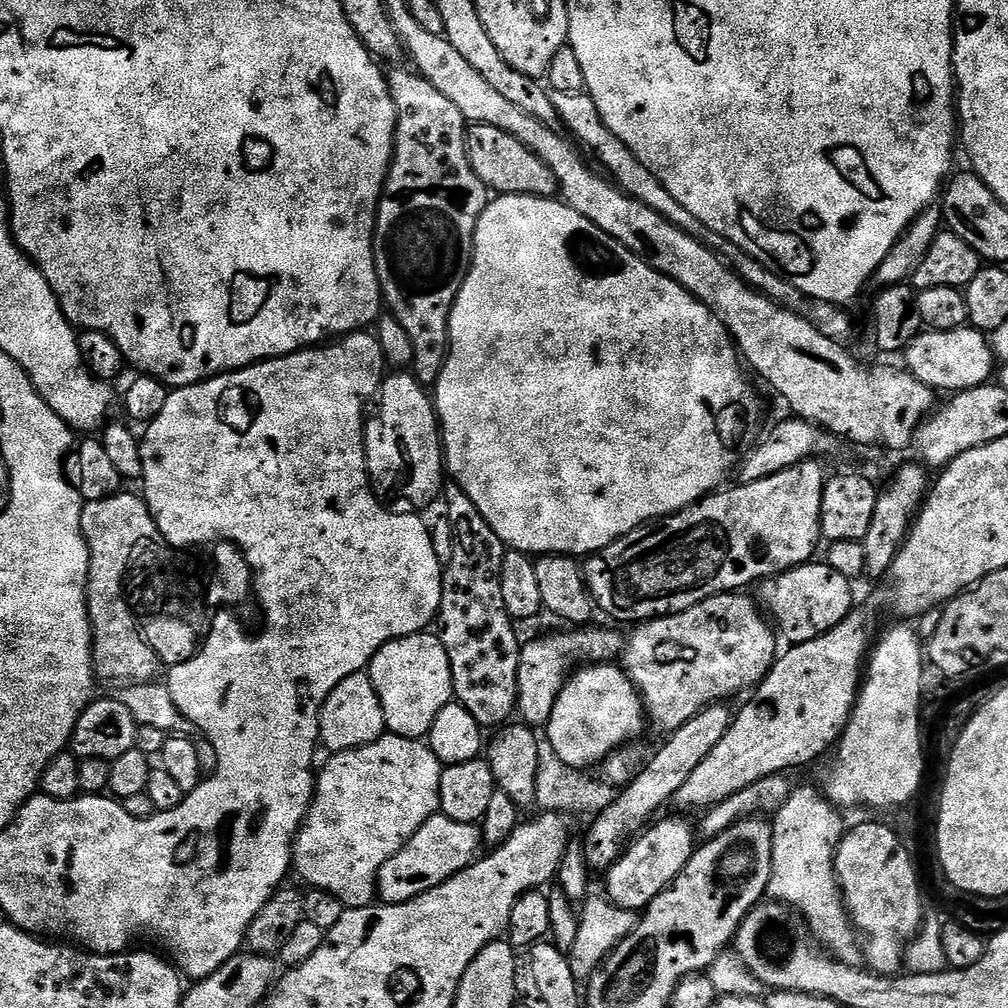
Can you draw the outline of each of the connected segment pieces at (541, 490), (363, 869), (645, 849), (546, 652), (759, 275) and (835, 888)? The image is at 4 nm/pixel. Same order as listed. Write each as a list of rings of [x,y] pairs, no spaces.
[[[501,195],[499,198],[493,199],[488,207],[484,209],[479,222],[476,224],[472,268],[468,271],[466,282],[462,286],[450,314],[448,339],[450,341],[448,357],[444,363],[442,374],[434,385],[434,403],[442,433],[446,472],[468,495],[470,502],[474,502],[474,506],[478,506],[482,518],[486,518],[486,522],[492,527],[494,534],[498,534],[501,542],[509,549],[518,552],[559,554],[573,558],[587,558],[593,554],[598,554],[603,548],[610,546],[618,538],[630,534],[635,528],[642,528],[654,520],[661,520],[663,516],[672,516],[676,512],[681,512],[683,508],[689,508],[691,504],[696,504],[704,497],[712,495],[723,485],[720,483],[731,472],[733,475],[734,469],[742,459],[742,454],[757,443],[758,437],[761,435],[760,415],[763,414],[764,408],[760,405],[759,398],[756,397],[755,386],[748,381],[749,373],[738,355],[738,349],[731,334],[726,330],[726,326],[701,300],[694,299],[685,288],[678,286],[678,282],[674,282],[669,276],[663,276],[661,272],[651,268],[641,256],[635,256],[629,248],[622,246],[622,242],[618,242],[610,234],[606,234],[606,230],[598,230],[598,226],[594,226],[594,222],[590,222],[590,218],[582,218],[582,214],[578,214],[578,210],[574,210],[569,204],[556,198]]]
[[[391,734],[378,737],[370,746],[337,752],[327,758],[329,760],[325,762],[324,769],[319,769],[316,777],[316,792],[312,796],[312,805],[308,807],[308,812],[304,815],[304,822],[301,824],[299,832],[296,833],[296,843],[292,846],[294,872],[297,872],[308,883],[308,886],[321,888],[330,894],[334,894],[344,904],[345,909],[366,908],[377,899],[376,879],[378,878],[378,870],[382,870],[382,866],[386,861],[398,850],[402,850],[402,846],[408,844],[408,839],[431,816],[435,816],[440,812],[440,774],[442,765],[440,759],[432,753],[432,749],[428,747],[423,739],[411,740],[410,738],[402,738]]]
[[[668,816],[665,820],[659,820],[645,827],[625,848],[620,859],[607,869],[606,896],[620,908],[633,910],[647,908],[651,900],[658,898],[662,889],[672,884],[674,878],[678,878],[678,874],[682,874],[686,862],[690,862],[693,852],[698,847],[693,821],[683,820],[680,816]]]
[[[576,626],[572,632],[552,632],[549,636],[540,636],[523,645],[520,649],[520,661],[518,662],[518,694],[516,706],[518,716],[524,724],[529,726],[547,725],[550,714],[556,705],[558,694],[564,688],[566,677],[577,671],[581,666],[593,664],[607,664],[615,661],[623,653],[626,643],[625,637],[619,636],[612,628],[596,628],[597,626]]]
[[[587,91],[578,94],[552,92],[552,101],[559,123],[561,125],[564,123],[577,136],[575,139],[585,149],[588,147],[608,167],[609,173],[607,172],[607,175],[612,177],[615,183],[623,188],[629,196],[632,196],[635,200],[640,200],[646,206],[650,206],[650,210],[662,214],[662,218],[666,218],[671,224],[678,226],[683,232],[705,244],[711,252],[719,254],[757,292],[763,292],[765,296],[769,296],[771,300],[783,304],[786,308],[803,309],[802,306],[806,304],[806,297],[793,284],[784,280],[771,268],[759,264],[753,256],[746,254],[738,246],[734,246],[734,242],[725,240],[722,234],[709,230],[705,224],[698,222],[698,218],[694,218],[694,214],[690,214],[690,210],[686,210],[686,206],[677,202],[674,194],[670,194],[670,190],[666,190],[666,186],[662,186],[662,182],[658,182],[655,174],[642,162],[638,162],[638,158],[628,149],[626,142],[622,142],[622,138],[618,138],[618,134],[611,132],[606,126],[606,122],[602,122],[602,118],[598,114],[598,106],[594,106],[594,98],[590,98]]]
[[[793,787],[789,791],[786,802],[771,821],[774,850],[768,892],[771,899],[791,904],[808,921],[812,935],[825,949],[852,962],[858,956],[858,933],[836,880],[836,848],[846,831],[846,823],[839,814],[837,805],[819,787]]]

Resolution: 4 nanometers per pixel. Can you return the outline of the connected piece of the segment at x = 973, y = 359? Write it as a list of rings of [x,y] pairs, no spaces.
[[[971,326],[941,332],[921,331],[920,335],[908,344],[907,356],[907,371],[911,372],[914,378],[918,378],[918,382],[930,386],[940,394],[955,394],[971,388],[981,388],[993,379],[998,368],[989,337]]]

